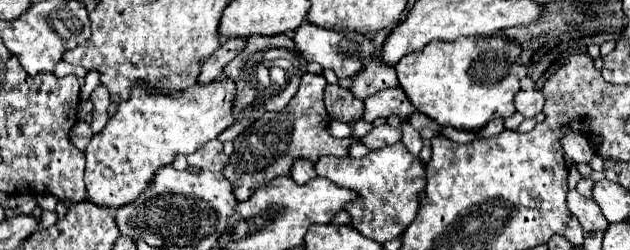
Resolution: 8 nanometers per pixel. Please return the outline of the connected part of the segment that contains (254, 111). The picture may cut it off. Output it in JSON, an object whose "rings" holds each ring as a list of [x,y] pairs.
{"rings":[[[285,34],[247,38],[243,52],[223,68],[223,74],[235,82],[235,98],[233,98],[235,122],[227,130],[223,130],[223,134],[219,134],[219,140],[231,142],[267,110],[283,110],[287,102],[295,96],[303,72],[307,72],[305,66],[307,66],[305,58],[299,54],[291,38]]]}

